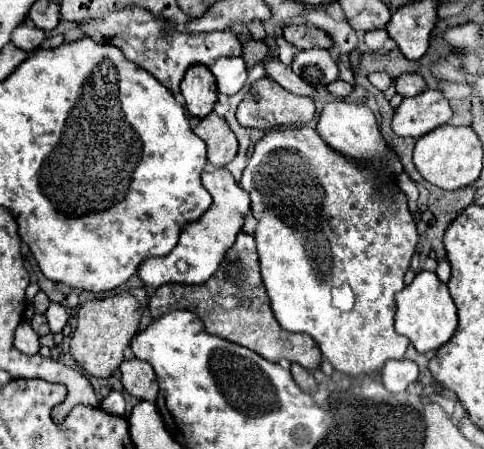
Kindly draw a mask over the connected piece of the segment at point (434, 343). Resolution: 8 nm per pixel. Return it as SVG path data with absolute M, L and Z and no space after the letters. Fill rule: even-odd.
M420 271L414 281L396 295L396 305L396 331L406 335L420 353L438 349L454 335L458 325L456 305L448 293L448 287L436 277L436 273Z

